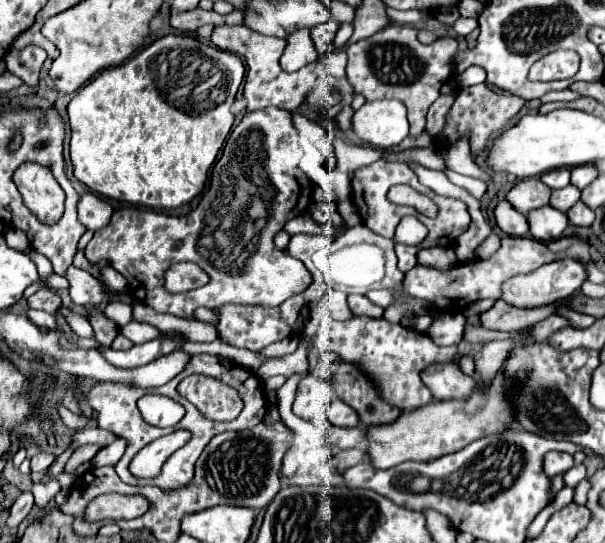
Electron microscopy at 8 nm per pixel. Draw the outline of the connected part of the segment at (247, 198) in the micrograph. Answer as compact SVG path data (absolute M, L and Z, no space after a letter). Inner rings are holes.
M280 108L256 110L248 112L242 122L230 132L224 154L216 162L208 192L202 196L196 210L192 210L184 218L168 216L154 210L124 206L112 214L108 226L94 232L94 238L88 242L84 254L90 264L98 264L100 260L110 262L114 270L118 270L124 278L126 272L136 280L134 290L144 290L142 298L152 310L160 314L172 314L178 318L192 318L194 310L200 306L220 308L222 304L244 304L244 306L276 306L288 300L294 294L300 294L310 284L310 274L304 264L292 258L286 250L278 250L274 246L274 236L284 228L284 224L306 212L310 206L308 190L312 190L312 182L298 168L300 162L300 146L298 132L292 124L290 112ZM176 262L194 262L202 266L208 274L208 282L202 288L168 294L164 290L164 272Z

